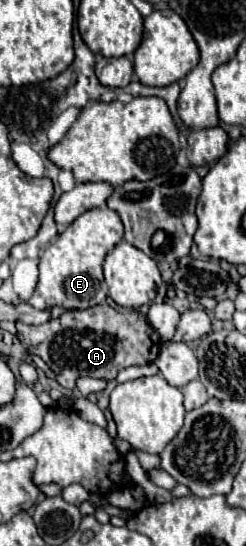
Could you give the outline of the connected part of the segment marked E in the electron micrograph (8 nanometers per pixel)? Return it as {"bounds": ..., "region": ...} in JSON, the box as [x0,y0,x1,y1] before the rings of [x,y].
{"bounds":[29,207,123,309],"region":[[[97,207],[97,209],[89,209],[83,215],[79,215],[59,237],[57,241],[53,241],[39,257],[39,283],[35,293],[29,299],[29,305],[33,305],[35,309],[47,309],[47,307],[55,307],[55,305],[63,305],[67,309],[89,309],[99,305],[101,301],[105,301],[107,297],[107,285],[103,279],[103,259],[105,255],[123,239],[123,223],[119,219],[119,215],[107,207]]]}

